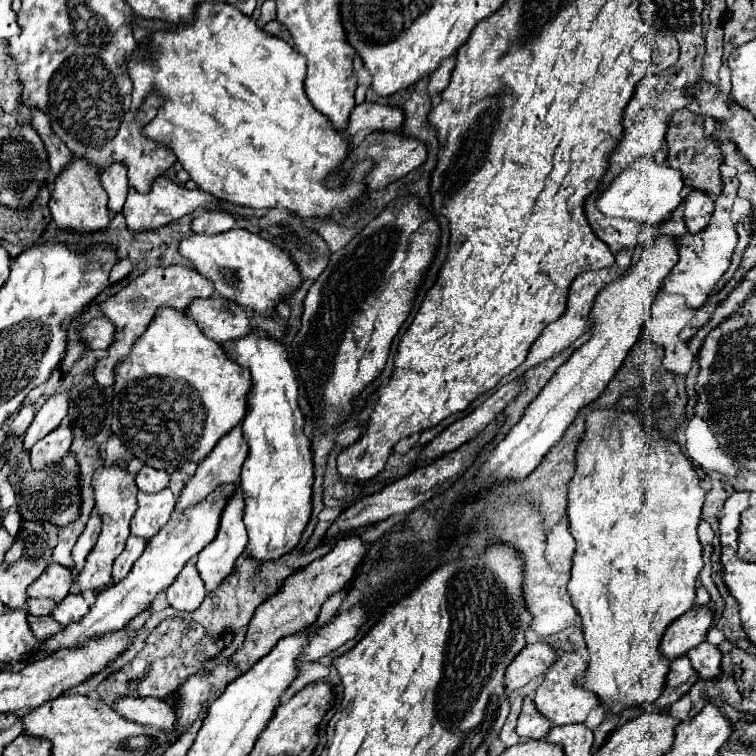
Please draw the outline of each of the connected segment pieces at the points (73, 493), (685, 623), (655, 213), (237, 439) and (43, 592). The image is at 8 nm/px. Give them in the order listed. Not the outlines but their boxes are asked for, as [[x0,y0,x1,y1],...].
[[17,453,81,527],[661,605,715,659],[597,155,683,225],[177,425,249,511],[27,563,73,601]]

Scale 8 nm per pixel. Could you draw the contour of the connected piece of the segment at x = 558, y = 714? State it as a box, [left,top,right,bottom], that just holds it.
[535,651,599,725]

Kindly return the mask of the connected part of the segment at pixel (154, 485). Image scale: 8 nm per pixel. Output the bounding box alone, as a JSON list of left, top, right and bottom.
[135,465,169,493]

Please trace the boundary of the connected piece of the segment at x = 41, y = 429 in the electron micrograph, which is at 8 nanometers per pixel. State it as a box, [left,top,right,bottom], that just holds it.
[25,393,69,449]

